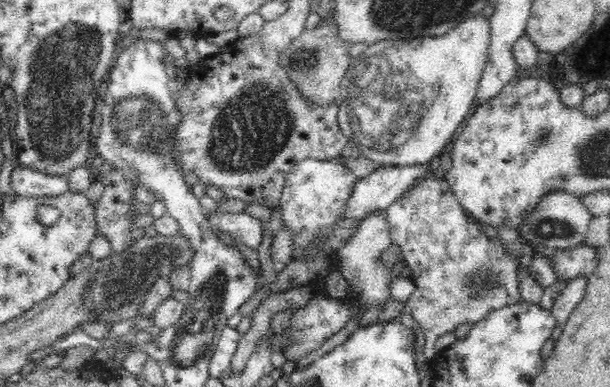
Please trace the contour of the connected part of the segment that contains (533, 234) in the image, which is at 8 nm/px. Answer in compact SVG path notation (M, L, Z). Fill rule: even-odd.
M555 191L544 195L542 203L534 207L534 211L523 219L519 225L519 235L530 246L555 247L564 249L585 242L588 235L588 224L594 215L586 210L579 197Z

